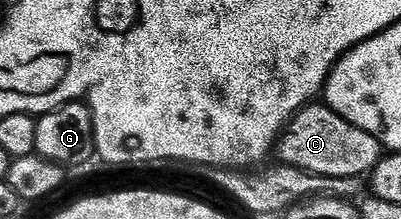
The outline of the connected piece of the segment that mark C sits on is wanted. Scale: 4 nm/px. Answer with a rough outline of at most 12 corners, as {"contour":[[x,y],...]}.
{"contour":[[325,103],[281,138],[281,164],[361,177],[384,146]]}

